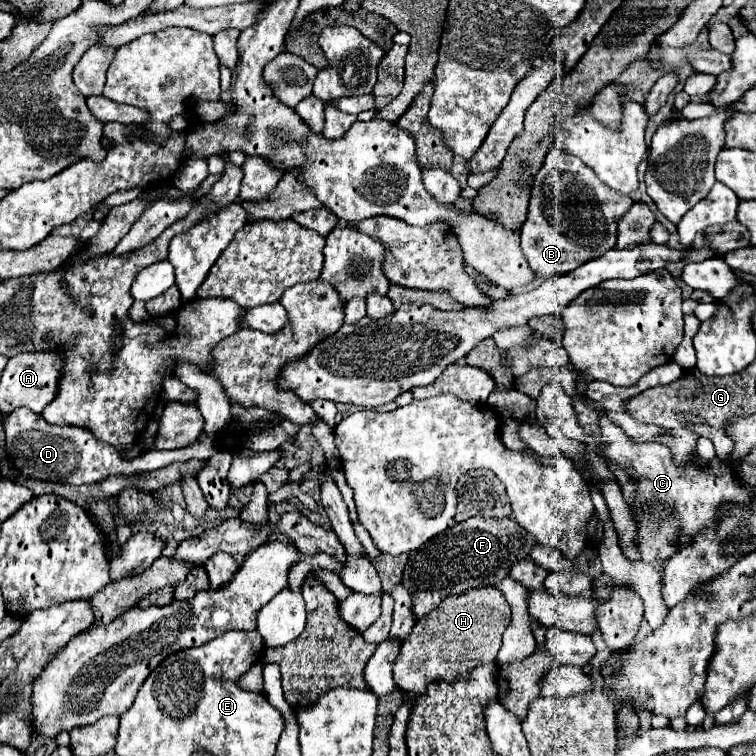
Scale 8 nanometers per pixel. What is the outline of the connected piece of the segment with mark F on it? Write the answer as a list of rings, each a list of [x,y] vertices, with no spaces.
[[[469,517],[467,521],[447,527],[443,533],[429,539],[423,547],[409,553],[403,567],[401,583],[411,595],[413,617],[419,619],[431,613],[445,597],[459,595],[471,587],[495,585],[509,575],[509,569],[529,557],[531,547],[537,543],[515,519],[483,519]]]

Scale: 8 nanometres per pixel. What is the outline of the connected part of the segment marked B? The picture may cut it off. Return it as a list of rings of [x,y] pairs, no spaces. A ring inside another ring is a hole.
[[[551,147],[545,155],[543,167],[535,175],[529,215],[521,227],[521,249],[529,267],[545,277],[555,277],[581,267],[585,261],[605,255],[617,245],[617,225],[621,217],[633,207],[633,199],[627,195],[617,195],[609,191],[595,175],[569,153]],[[585,209],[589,219],[581,217],[577,211]]]

